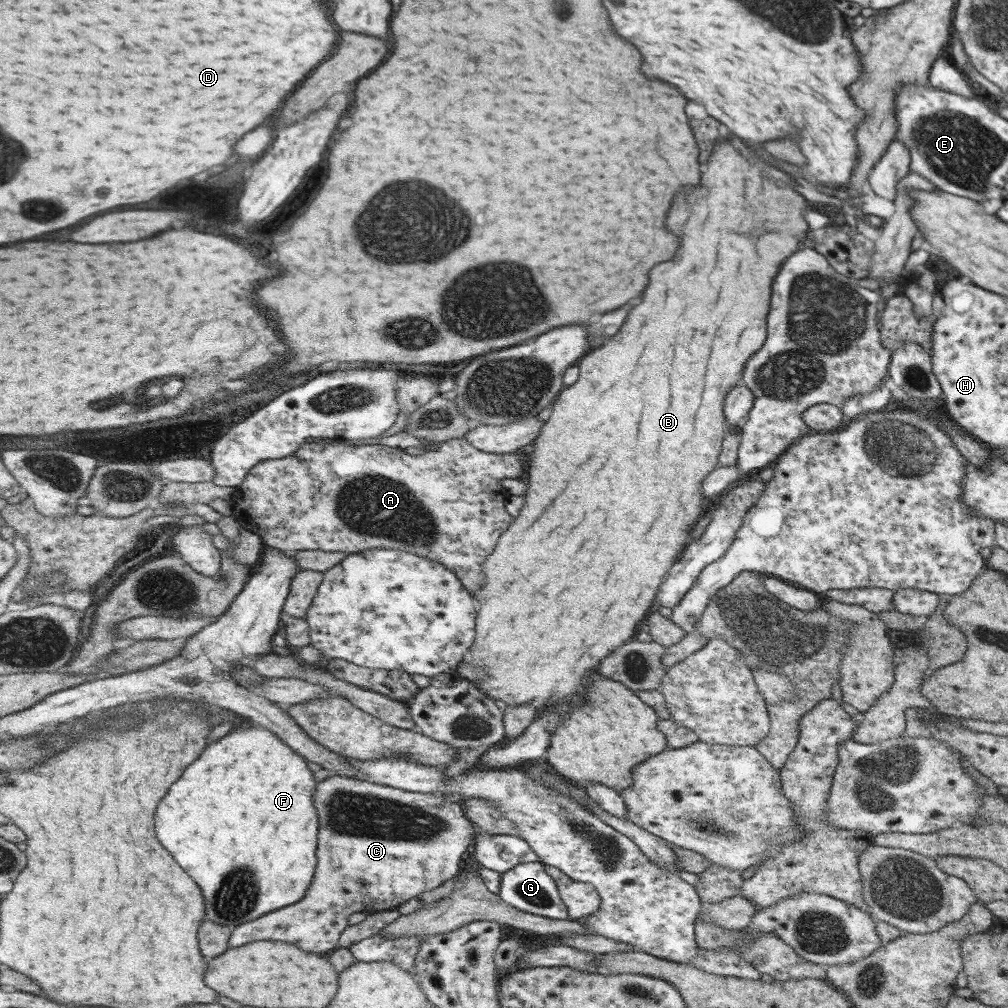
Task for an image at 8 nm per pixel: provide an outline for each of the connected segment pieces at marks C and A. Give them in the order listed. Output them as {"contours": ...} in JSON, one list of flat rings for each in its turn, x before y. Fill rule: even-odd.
{"contours":[[[331,774,326,779,319,778,313,800,315,808,319,810,319,844,317,844,317,868,307,894,303,896,303,900,295,904,269,912,255,922,237,926,235,934,231,936,231,948,239,948,257,940,281,940,281,942,285,940,317,954,339,948,341,944,339,936,343,929,349,926,349,918,353,914,359,911,373,913,395,909,405,900,419,896,421,892,427,892,431,888,437,888,445,880,458,876,461,856,475,834,470,820,463,818,457,799,439,798,431,796,431,793,405,792,405,790,401,792,397,787],[401,794,403,794,403,806,407,806,407,814,403,814,407,818,405,824,407,828,411,828,407,832,401,832],[427,814,437,816,443,822,441,828,451,830,413,832,413,828,417,830,425,828,421,826,421,818]],[[450,438,445,442,437,444,436,451,424,451,422,455,409,455,403,449,391,448,380,444,353,445,345,444,344,440,335,439,328,442,305,443,297,449,291,456,260,462,252,472,248,474,241,487,236,489,232,495,233,509,237,510,236,517,245,516,251,518,247,520,245,528,255,530,255,532,265,533,261,536,262,544,274,546,279,550,325,550,329,552,345,551,347,554,357,554,367,549,391,549,408,551,409,554,423,555,432,559,433,562,443,563,452,573,459,577,460,582,471,594,477,592,483,584,483,574,481,574,481,562,493,552,493,546,497,538,501,536,503,530,507,530,511,516,505,512,505,490,499,485,499,480,504,478,517,479,524,476,527,456,521,452,511,452,509,454,491,454,488,451,477,450,467,439]]]}

